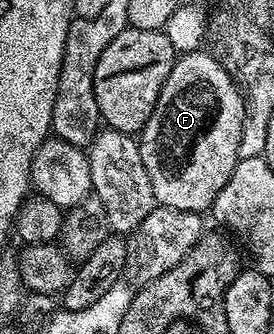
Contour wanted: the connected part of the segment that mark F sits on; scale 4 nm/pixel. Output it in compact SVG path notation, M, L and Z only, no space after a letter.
M203 49L180 54L157 97L157 105L149 121L137 139L156 204L200 213L206 212L206 207L207 210L214 208L217 193L225 189L225 181L229 181L240 161L237 145L241 145L242 120L243 97L231 80L231 74L219 64L218 59Z

